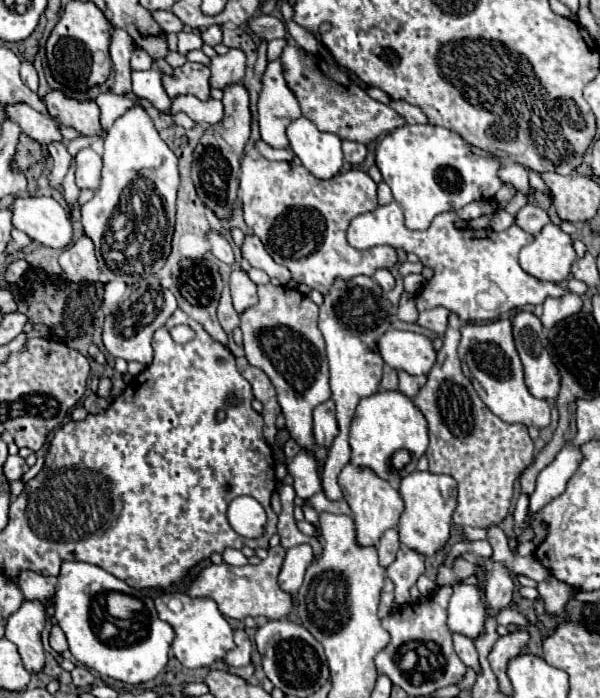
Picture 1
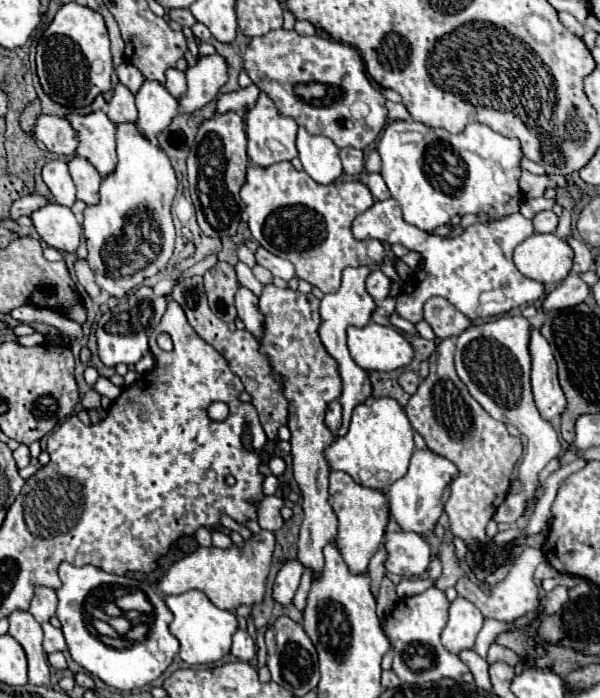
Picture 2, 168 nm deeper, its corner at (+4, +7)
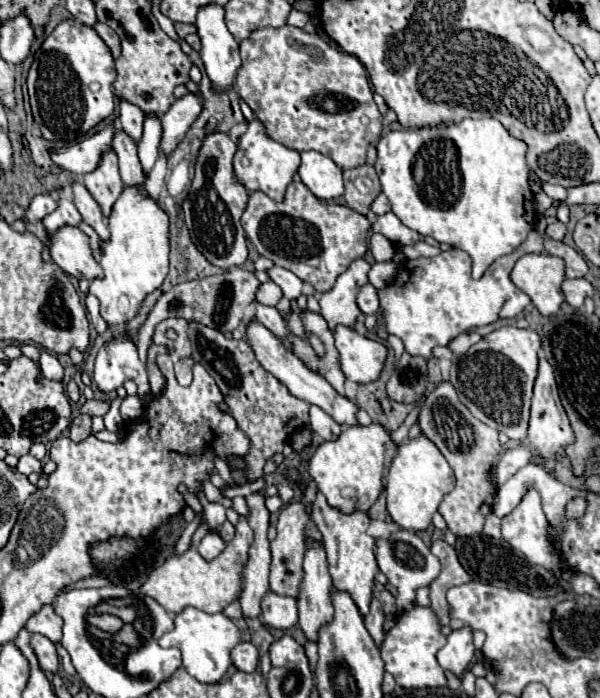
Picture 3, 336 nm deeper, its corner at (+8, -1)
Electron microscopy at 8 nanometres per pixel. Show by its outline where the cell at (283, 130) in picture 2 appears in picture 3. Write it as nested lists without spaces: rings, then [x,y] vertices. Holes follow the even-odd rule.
[[[252,120],[248,124],[248,130],[238,140],[238,150],[234,156],[234,174],[236,174],[236,180],[240,184],[244,184],[244,188],[248,192],[260,190],[266,196],[270,196],[272,200],[282,202],[284,190],[292,182],[294,174],[298,172],[298,166],[300,166],[300,154],[294,150],[288,150],[282,144],[268,138],[260,120]]]

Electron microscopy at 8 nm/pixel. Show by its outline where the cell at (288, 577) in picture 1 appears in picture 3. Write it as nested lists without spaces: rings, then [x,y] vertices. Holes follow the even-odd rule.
[[[266,594],[262,602],[262,622],[276,630],[290,630],[298,622],[298,606],[294,598]]]

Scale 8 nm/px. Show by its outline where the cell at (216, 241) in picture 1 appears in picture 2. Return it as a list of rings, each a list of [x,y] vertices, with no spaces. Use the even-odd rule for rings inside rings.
[[[236,262],[236,276],[238,276],[238,282],[242,284],[242,286],[246,286],[248,290],[252,290],[256,296],[260,296],[260,292],[262,292],[262,284],[254,278],[254,274],[252,274],[252,270],[244,264],[244,262]]]

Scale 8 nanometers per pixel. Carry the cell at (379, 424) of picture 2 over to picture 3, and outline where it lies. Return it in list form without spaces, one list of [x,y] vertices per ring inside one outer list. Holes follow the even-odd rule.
[[[380,424],[350,426],[342,430],[336,442],[318,444],[316,452],[306,464],[306,472],[332,508],[338,508],[344,514],[352,514],[356,510],[368,512],[384,486],[384,454],[388,446],[392,446],[390,434]]]

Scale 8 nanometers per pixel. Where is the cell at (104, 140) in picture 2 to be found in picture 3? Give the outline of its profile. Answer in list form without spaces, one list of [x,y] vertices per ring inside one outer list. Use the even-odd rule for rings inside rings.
[[[112,150],[104,152],[100,166],[84,176],[84,186],[92,194],[92,198],[98,202],[102,214],[108,218],[114,202],[124,190],[120,172],[118,172],[118,158]]]

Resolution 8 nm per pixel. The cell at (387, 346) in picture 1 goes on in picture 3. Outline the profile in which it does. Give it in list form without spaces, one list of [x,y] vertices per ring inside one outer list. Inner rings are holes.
[[[336,326],[332,330],[334,346],[338,350],[340,370],[348,380],[358,384],[374,382],[386,360],[386,346],[360,336],[348,326]]]

